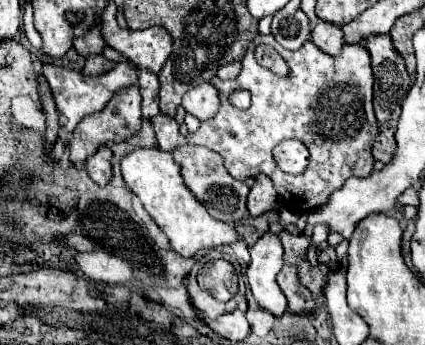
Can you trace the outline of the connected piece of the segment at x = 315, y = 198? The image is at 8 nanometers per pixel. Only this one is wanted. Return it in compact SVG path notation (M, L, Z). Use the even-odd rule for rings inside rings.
M259 35L247 47L241 63L243 69L233 81L213 79L221 91L221 109L213 119L203 121L195 133L181 135L178 123L168 115L157 115L151 119L159 149L173 153L173 149L181 143L205 145L223 157L233 179L245 181L247 177L255 177L255 173L265 173L271 177L285 207L291 205L291 211L299 213L327 203L329 195L349 177L371 175L375 161L371 155L371 145L379 133L379 123L373 111L371 61L363 45L343 45L341 53L333 57L323 53L315 43L305 43L297 51L287 51L275 41L273 35ZM261 43L274 47L287 61L289 77L279 77L255 61L253 51ZM237 89L247 89L251 93L249 109L237 109L231 101L227 101ZM285 139L299 139L311 153L309 165L301 175L279 173L273 147Z

